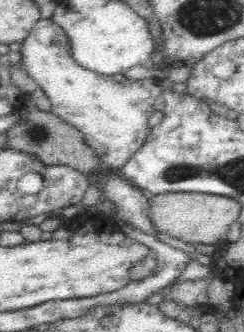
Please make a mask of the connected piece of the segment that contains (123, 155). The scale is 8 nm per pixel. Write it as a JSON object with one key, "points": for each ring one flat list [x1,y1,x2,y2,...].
{"points":[[52,19,37,22,22,45,21,54,23,71,29,73,46,93,51,102,50,111,82,132,85,145,93,150,102,167,119,171,145,145,151,129,149,116,155,112,155,98,161,95,159,81,132,80,125,74,100,74,100,72,82,66,75,59,69,32,66,32]]}

